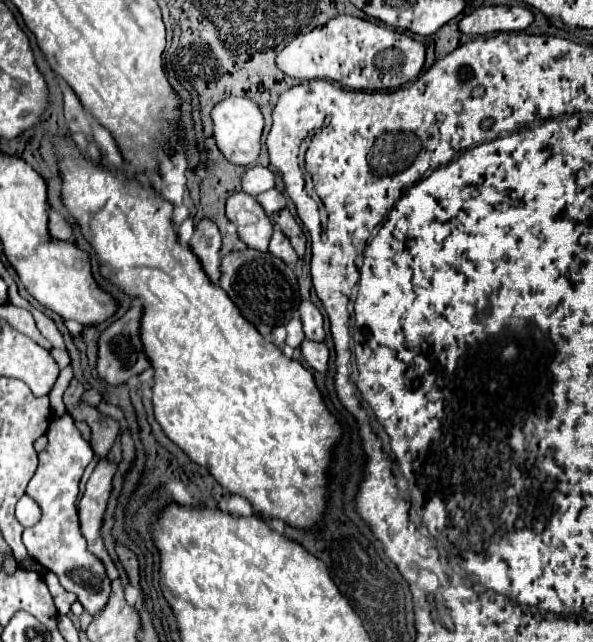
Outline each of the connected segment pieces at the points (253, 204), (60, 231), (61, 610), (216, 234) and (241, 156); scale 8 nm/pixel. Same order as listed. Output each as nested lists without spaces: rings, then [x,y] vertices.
[[[236,192],[230,196],[226,216],[238,228],[238,236],[246,246],[266,252],[272,236],[272,220],[250,194]]]
[[[50,210],[50,220],[48,220],[48,234],[56,240],[72,240],[72,226],[68,220],[64,220],[58,212]]]
[[[46,572],[46,574],[44,574],[44,580],[46,580],[46,584],[48,584],[48,590],[50,590],[52,598],[54,598],[54,604],[56,604],[56,610],[58,610],[58,614],[68,614],[68,610],[70,610],[72,602],[76,600],[76,594],[72,594],[72,592],[66,592],[66,590],[60,586],[58,578],[56,578],[52,572]]]
[[[200,218],[196,224],[194,236],[190,240],[190,246],[194,254],[200,258],[204,272],[210,276],[212,282],[218,282],[220,278],[220,246],[222,246],[222,236],[218,226],[210,218]]]
[[[230,96],[226,100],[220,100],[212,112],[212,134],[216,140],[216,146],[220,148],[220,152],[224,154],[224,158],[236,166],[248,166],[258,158],[260,152],[260,136],[262,136],[262,128],[264,128],[264,118],[260,114],[260,108],[248,100],[248,98],[238,98],[238,96]]]

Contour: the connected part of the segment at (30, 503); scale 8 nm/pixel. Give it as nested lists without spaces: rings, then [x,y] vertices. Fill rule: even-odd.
[[[22,496],[20,500],[18,500],[18,504],[16,504],[16,518],[18,518],[18,522],[24,526],[24,528],[28,528],[28,526],[34,526],[38,520],[40,520],[40,508],[38,508],[38,504],[30,498],[30,496]]]

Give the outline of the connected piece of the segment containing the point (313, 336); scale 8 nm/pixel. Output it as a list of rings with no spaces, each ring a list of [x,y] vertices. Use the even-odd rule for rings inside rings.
[[[302,302],[298,308],[300,320],[302,320],[302,328],[308,340],[316,340],[322,342],[324,340],[324,318],[320,314],[320,310],[312,304],[312,302]]]

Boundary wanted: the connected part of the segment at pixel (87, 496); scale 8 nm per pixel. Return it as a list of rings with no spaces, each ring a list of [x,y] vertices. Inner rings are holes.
[[[108,460],[98,462],[96,472],[92,472],[90,480],[86,482],[86,490],[78,504],[78,518],[80,518],[80,530],[82,536],[88,542],[88,550],[100,558],[106,566],[106,574],[110,580],[118,578],[118,570],[112,564],[108,552],[104,550],[102,538],[100,538],[100,524],[102,514],[106,510],[106,500],[112,490],[112,476],[116,472],[116,464],[108,464]]]

